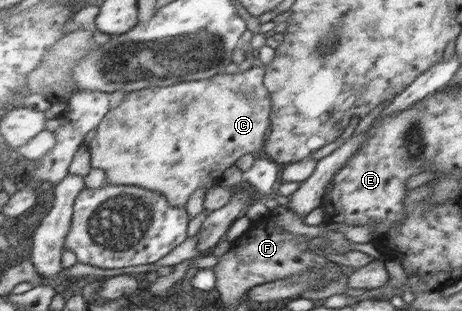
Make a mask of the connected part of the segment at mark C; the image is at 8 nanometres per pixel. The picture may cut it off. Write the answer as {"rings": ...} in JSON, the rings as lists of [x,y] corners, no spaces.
{"rings":[[[263,66],[249,67],[231,75],[219,73],[207,80],[179,81],[166,87],[149,87],[128,93],[122,103],[111,109],[86,143],[92,154],[92,167],[105,171],[105,183],[137,185],[163,193],[172,206],[185,204],[191,190],[215,187],[219,176],[239,156],[253,154],[265,143],[272,108],[269,95],[263,88]]]}

